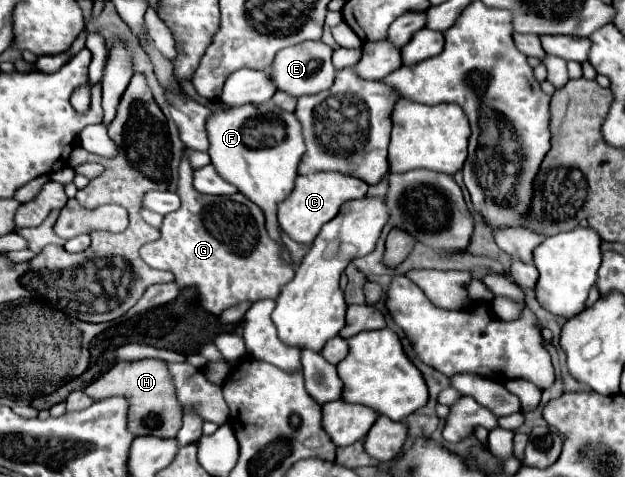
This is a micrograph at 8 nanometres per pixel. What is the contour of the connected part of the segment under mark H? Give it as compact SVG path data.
M140 359L140 361L118 361L108 373L100 379L92 381L86 389L94 401L122 395L130 401L128 409L128 423L134 435L156 435L156 437L174 437L182 427L182 413L184 407L176 399L176 389L172 375L168 371L168 363L160 359Z

